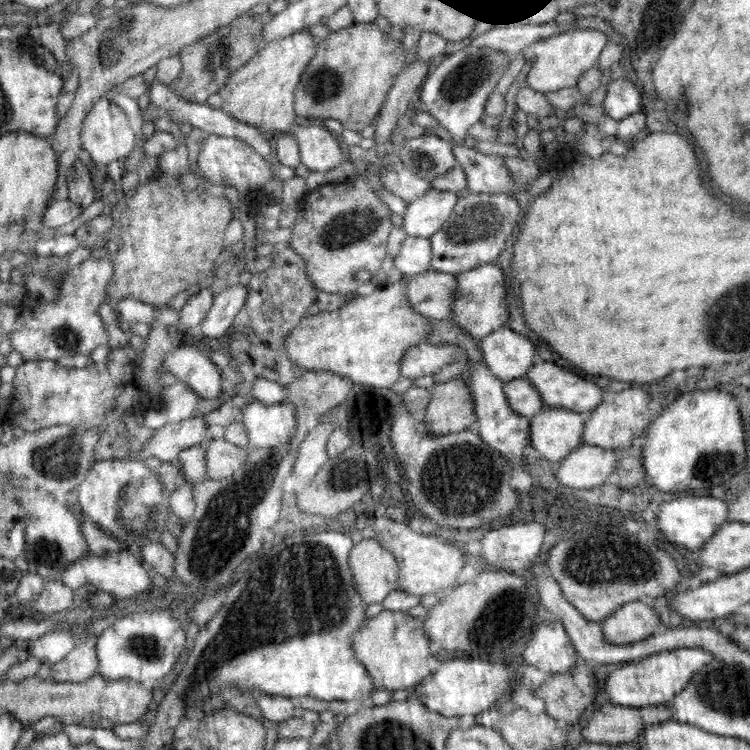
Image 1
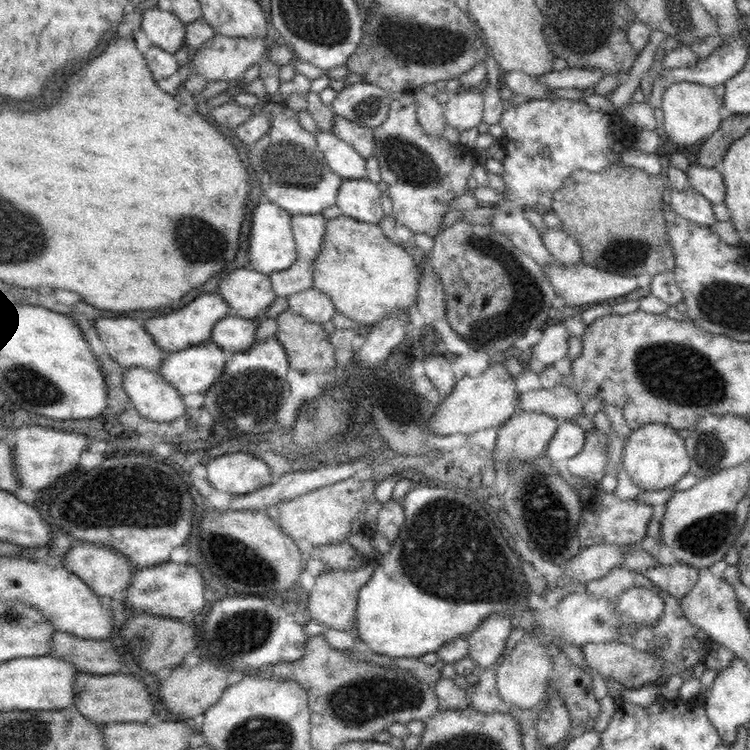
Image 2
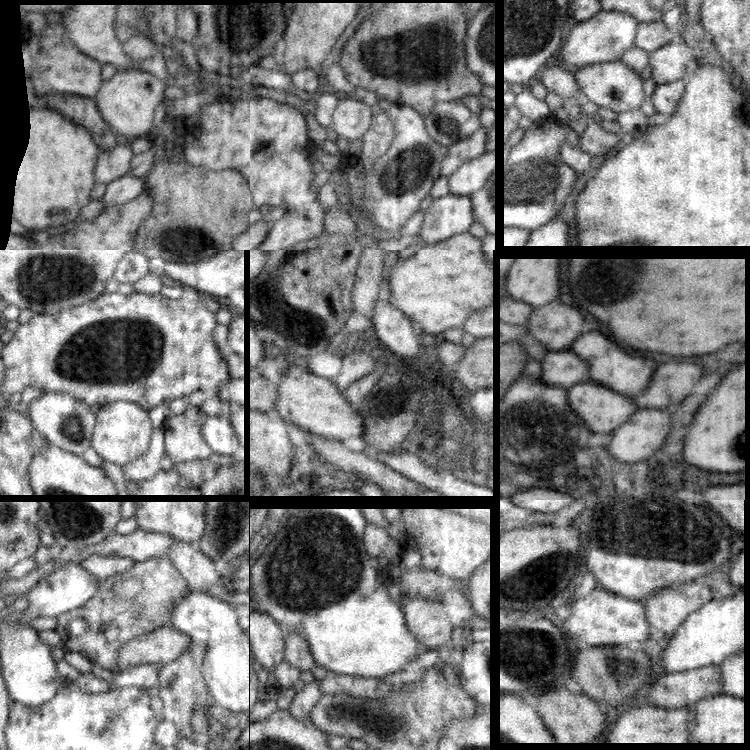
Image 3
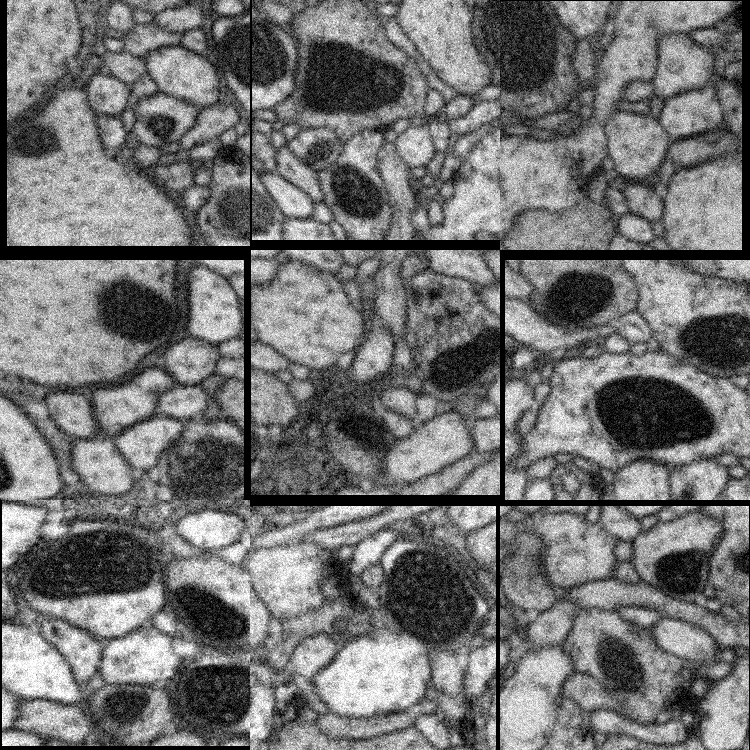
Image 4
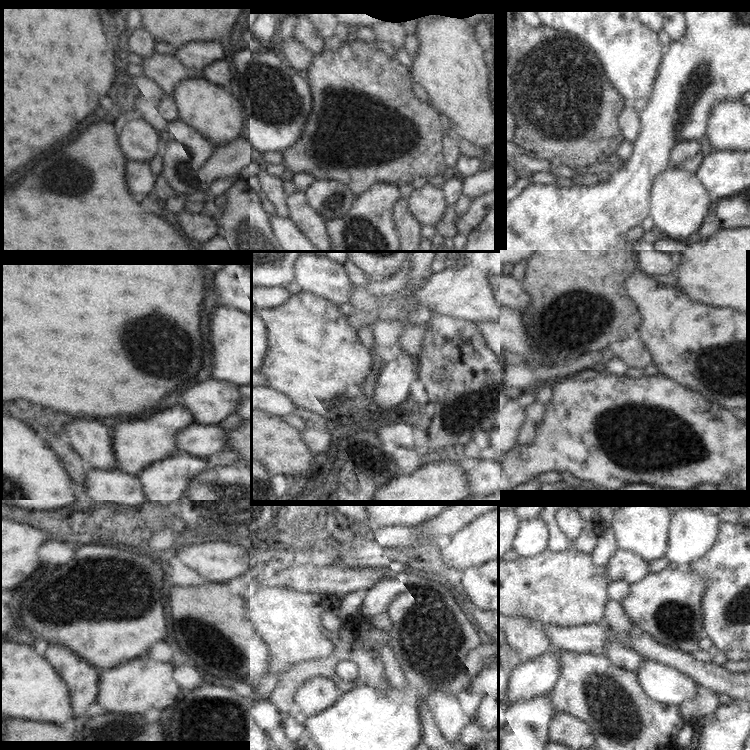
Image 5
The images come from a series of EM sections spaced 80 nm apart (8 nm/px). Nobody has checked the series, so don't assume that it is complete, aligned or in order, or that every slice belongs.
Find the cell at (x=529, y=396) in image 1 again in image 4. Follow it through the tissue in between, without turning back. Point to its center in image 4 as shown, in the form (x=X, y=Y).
(x=188, y=403)

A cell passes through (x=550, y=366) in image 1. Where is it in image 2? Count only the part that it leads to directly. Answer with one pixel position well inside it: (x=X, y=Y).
(x=190, y=325)

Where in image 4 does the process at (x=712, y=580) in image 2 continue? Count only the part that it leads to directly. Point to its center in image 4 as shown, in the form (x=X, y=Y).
(x=675, y=637)

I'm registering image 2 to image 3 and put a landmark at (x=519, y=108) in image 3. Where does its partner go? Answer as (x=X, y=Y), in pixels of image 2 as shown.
(x=303, y=91)

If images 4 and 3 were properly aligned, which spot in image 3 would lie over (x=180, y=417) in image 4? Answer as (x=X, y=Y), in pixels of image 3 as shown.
(x=573, y=381)

